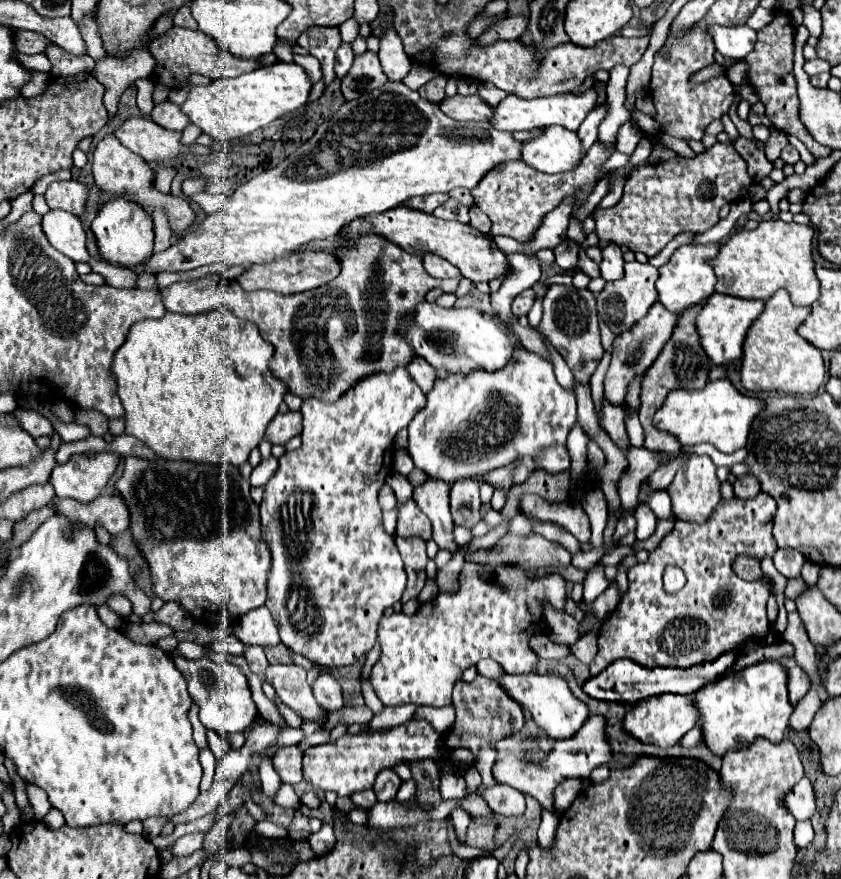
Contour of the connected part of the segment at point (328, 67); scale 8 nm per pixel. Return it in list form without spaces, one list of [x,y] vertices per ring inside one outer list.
[[[308,28],[298,40],[302,48],[306,48],[314,58],[318,58],[322,66],[322,80],[328,86],[336,74],[334,74],[334,52],[340,46],[340,32],[338,28]]]

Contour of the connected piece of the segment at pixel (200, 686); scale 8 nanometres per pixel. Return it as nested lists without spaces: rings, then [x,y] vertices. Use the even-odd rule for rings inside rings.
[[[178,656],[178,658],[172,658],[172,662],[188,680],[188,692],[194,704],[198,704],[198,718],[206,730],[214,730],[222,738],[226,738],[226,734],[244,732],[254,724],[254,720],[258,718],[258,708],[252,702],[252,692],[240,668],[214,664],[212,660],[206,660],[206,658],[186,660]]]

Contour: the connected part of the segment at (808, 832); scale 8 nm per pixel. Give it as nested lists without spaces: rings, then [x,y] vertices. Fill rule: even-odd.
[[[808,820],[804,822],[796,822],[796,828],[794,828],[794,844],[796,848],[806,848],[814,838],[814,830],[812,830],[812,824]]]

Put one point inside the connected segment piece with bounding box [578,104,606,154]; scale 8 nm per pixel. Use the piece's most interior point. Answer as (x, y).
(588, 132)

